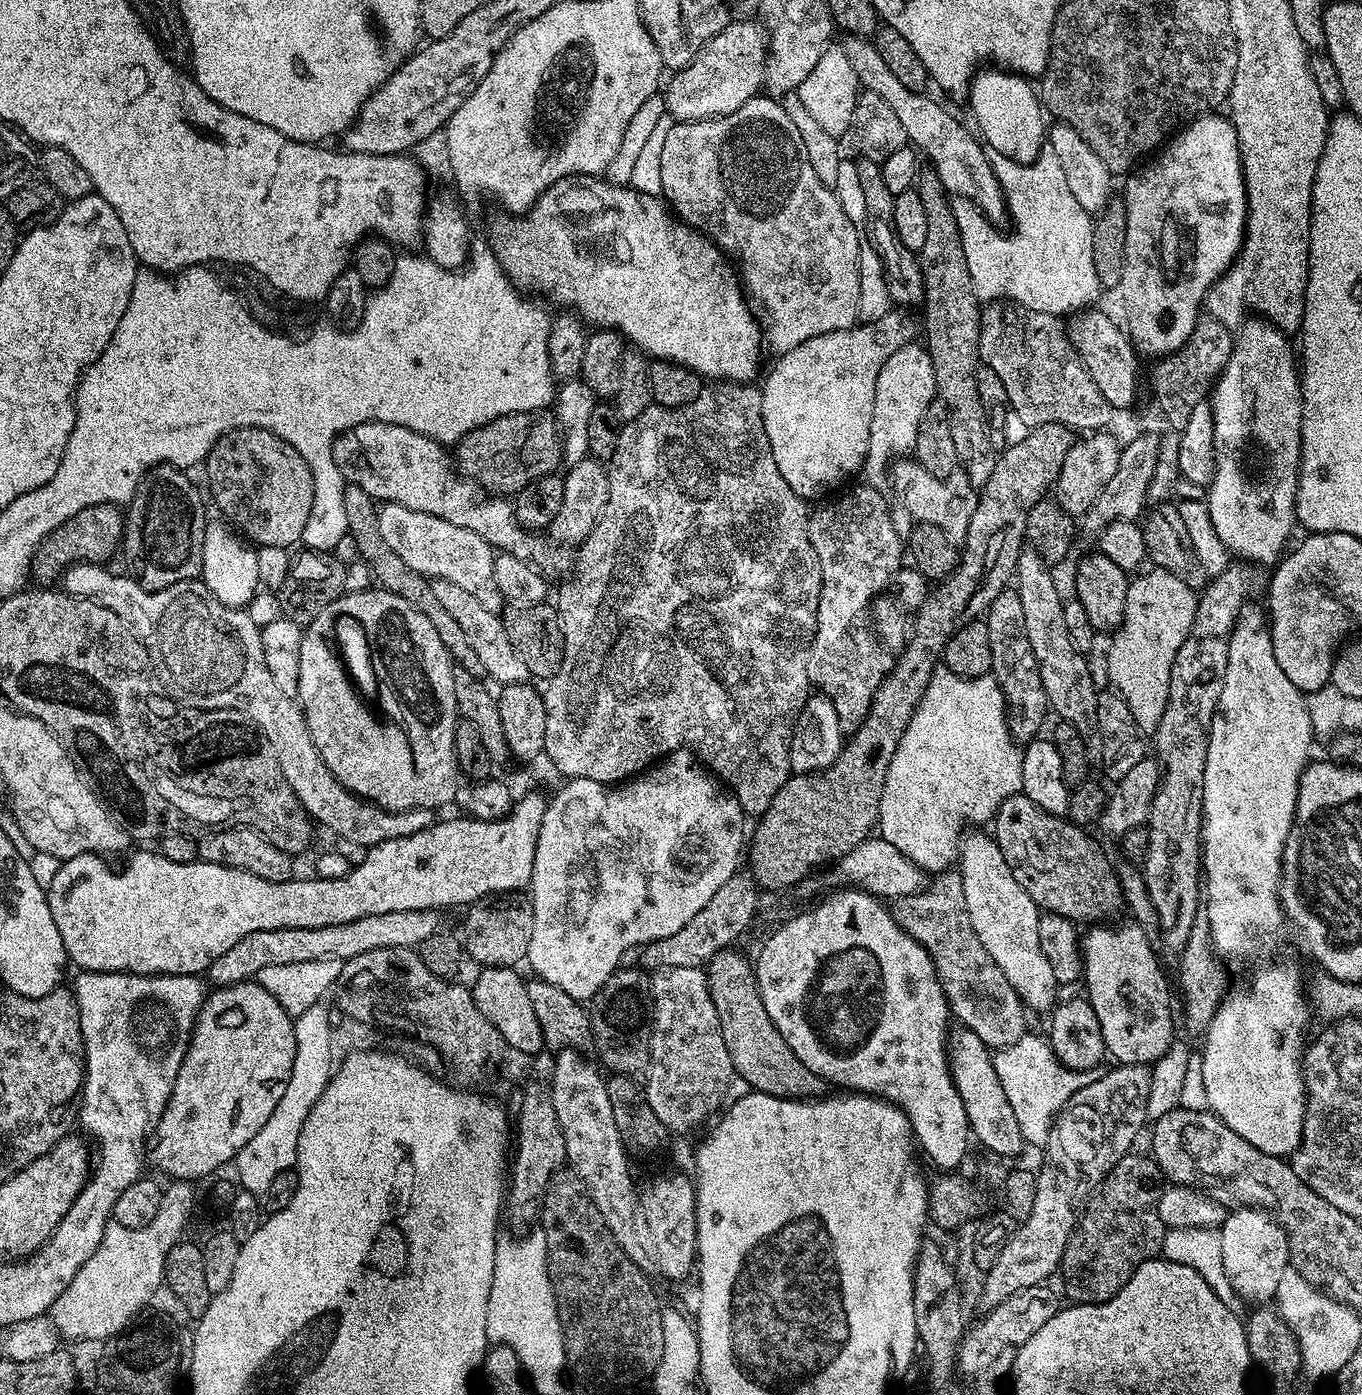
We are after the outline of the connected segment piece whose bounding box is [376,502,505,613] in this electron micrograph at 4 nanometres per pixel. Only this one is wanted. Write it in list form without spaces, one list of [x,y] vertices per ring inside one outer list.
[[[387,502],[379,505],[376,517],[386,546],[390,546],[390,550],[394,550],[394,554],[398,554],[398,558],[410,566],[410,570],[462,586],[466,594],[478,598],[478,602],[482,602],[482,606],[491,612],[499,613],[505,607],[498,582],[494,580],[494,549],[478,534],[474,534],[474,530],[454,526],[454,522],[446,522],[446,518],[438,518],[434,514],[415,512],[401,504]]]

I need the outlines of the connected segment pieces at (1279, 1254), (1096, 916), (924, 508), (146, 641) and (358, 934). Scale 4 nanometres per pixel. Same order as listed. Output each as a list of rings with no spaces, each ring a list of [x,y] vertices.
[[[1237,1208],[1229,1211],[1218,1231],[1222,1238],[1222,1262],[1226,1265],[1226,1274],[1230,1274],[1230,1282],[1234,1286],[1236,1295],[1244,1302],[1253,1300],[1251,1303],[1256,1306],[1271,1301],[1278,1290],[1282,1272],[1290,1267],[1288,1239],[1282,1225],[1260,1208]]]
[[[1017,794],[1006,798],[1002,806],[998,806],[994,817],[994,839],[998,850],[1002,850],[1002,858],[1006,858],[1006,866],[1010,866],[1010,874],[1018,878],[1018,886],[1030,894],[1030,898],[1036,907],[1044,912],[1053,912],[1073,922],[1080,920],[1092,920],[1088,922],[1104,922],[1107,916],[1112,916],[1121,910],[1124,904],[1124,896],[1121,892],[1119,878],[1113,861],[1108,861],[1108,856],[1087,836],[1085,829],[1079,824],[1073,824],[1071,820],[1046,814],[1030,798]]]
[[[897,458],[890,465],[892,472],[892,488],[900,495],[903,511],[907,512],[913,521],[938,526],[946,538],[956,545],[963,545],[966,530],[970,530],[970,518],[974,518],[978,489],[959,470],[948,476],[935,476],[920,465],[915,458]]]
[[[72,564],[62,577],[63,591],[69,596],[81,596],[98,602],[106,606],[106,610],[114,610],[114,614],[122,618],[124,625],[136,635],[136,639],[148,651],[150,663],[158,673],[159,679],[168,680],[169,686],[173,688],[171,691],[187,707],[206,710],[228,708],[232,712],[240,713],[245,721],[251,722],[264,740],[270,742],[278,766],[282,766],[282,774],[286,782],[290,782],[290,790],[294,790],[304,809],[319,827],[321,824],[322,827],[329,828],[334,835],[357,844],[360,850],[367,850],[373,848],[378,842],[386,842],[390,838],[402,838],[406,834],[418,834],[418,830],[426,830],[437,823],[438,816],[433,809],[411,808],[405,812],[389,812],[379,804],[346,791],[337,782],[334,774],[330,774],[326,762],[322,762],[322,754],[318,754],[318,746],[314,746],[310,738],[310,730],[306,726],[304,711],[300,709],[299,703],[280,690],[278,682],[274,682],[262,650],[261,627],[251,621],[244,608],[231,608],[218,602],[216,595],[200,578],[183,580],[174,586],[155,590],[139,586],[131,587],[124,588],[123,582],[116,580],[115,574],[104,564]]]
[[[398,910],[394,914],[370,914],[342,926],[318,926],[314,930],[258,930],[258,934],[246,934],[242,942],[234,942],[222,958],[214,961],[208,967],[206,980],[216,988],[229,988],[232,984],[242,984],[259,977],[266,966],[290,966],[294,962],[323,960],[343,962],[353,960],[358,954],[366,954],[366,950],[416,948],[423,940],[441,931],[440,916],[436,910]]]

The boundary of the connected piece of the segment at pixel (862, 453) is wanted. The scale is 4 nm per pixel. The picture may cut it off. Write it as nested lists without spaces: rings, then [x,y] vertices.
[[[891,310],[880,321],[872,323],[857,323],[846,330],[834,330],[830,334],[818,334],[818,338],[810,338],[802,342],[802,346],[794,346],[794,350],[783,353],[780,360],[772,368],[772,373],[765,378],[762,383],[762,422],[766,426],[766,438],[770,438],[770,450],[774,450],[774,462],[778,462],[778,470],[782,473],[782,478],[790,482],[790,490],[794,494],[811,498],[811,496],[827,497],[831,488],[839,489],[847,485],[853,479],[852,475],[856,471],[864,468],[864,460],[868,456],[870,446],[870,418],[874,414],[874,386],[878,382],[878,374],[886,362],[886,358],[902,347],[913,343],[918,336],[918,320],[911,316],[908,310]]]

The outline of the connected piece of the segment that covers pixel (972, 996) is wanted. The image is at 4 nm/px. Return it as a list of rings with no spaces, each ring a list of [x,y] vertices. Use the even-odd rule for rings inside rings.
[[[945,870],[933,880],[936,881],[933,884],[931,881],[914,895],[899,897],[891,905],[892,917],[895,918],[902,930],[906,930],[906,934],[910,934],[910,938],[914,938],[922,945],[926,954],[930,954],[936,967],[936,976],[944,988],[944,995],[948,997],[951,1015],[955,1019],[957,1016],[960,1019],[957,1021],[963,1027],[974,1030],[974,1034],[978,1034],[978,1038],[982,1038],[982,1042],[988,1049],[999,1050],[1010,1046],[1014,1042],[1018,1042],[1018,1038],[1026,1035],[1026,1028],[1024,1028],[1026,1008],[1021,1003],[1020,996],[1011,988],[1006,975],[1002,974],[1002,970],[998,970],[994,958],[990,958],[990,954],[986,954],[986,946],[982,946],[982,942],[978,942],[978,934],[974,934],[974,926],[970,926],[970,914],[966,910],[966,898],[962,890],[962,878],[959,871]]]

